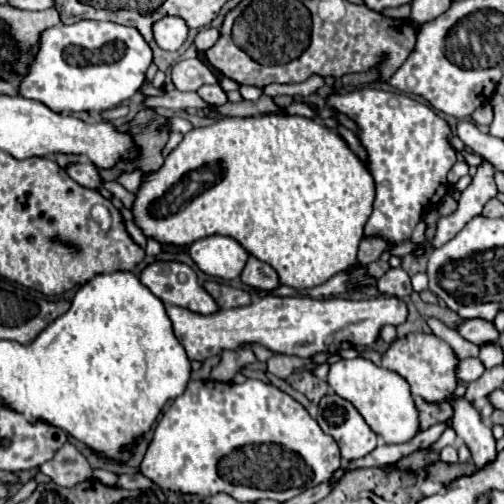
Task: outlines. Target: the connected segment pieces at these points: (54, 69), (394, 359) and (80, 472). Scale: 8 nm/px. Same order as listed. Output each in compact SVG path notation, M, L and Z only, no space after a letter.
M76 21L72 25L54 25L40 33L40 49L20 83L20 95L36 99L52 111L106 111L138 93L152 63L152 49L138 29L108 21Z
M408 333L406 337L396 339L382 353L382 367L400 373L408 381L414 397L418 395L426 401L438 401L438 403L448 399L456 389L456 373L454 373L456 363L458 357L448 347L448 343L438 339L436 335L426 335L426 333Z
M64 443L56 451L56 455L40 467L40 471L52 477L54 483L62 487L72 487L92 477L92 467L72 443Z

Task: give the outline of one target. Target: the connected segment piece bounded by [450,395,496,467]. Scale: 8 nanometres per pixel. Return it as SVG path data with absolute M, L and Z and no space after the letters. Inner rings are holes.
M452 395L452 407L452 429L470 449L476 467L484 467L496 457L496 439L492 437L492 429L486 423L482 423L478 409L464 397Z

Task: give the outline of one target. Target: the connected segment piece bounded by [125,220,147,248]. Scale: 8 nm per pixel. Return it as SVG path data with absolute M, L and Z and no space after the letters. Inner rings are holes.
M125 220L125 228L134 242L136 242L138 245L140 245L143 248L146 247L147 243L146 237L144 236L142 231L140 231L140 229L138 229L138 227L134 225L132 221Z

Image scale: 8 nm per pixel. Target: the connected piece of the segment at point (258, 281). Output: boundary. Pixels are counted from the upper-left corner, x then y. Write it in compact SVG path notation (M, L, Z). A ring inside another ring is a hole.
M252 255L248 259L248 263L246 263L240 279L242 279L244 285L256 287L256 289L274 289L274 287L280 285L276 271L268 263L264 263L264 261L260 261L260 259L252 257Z

